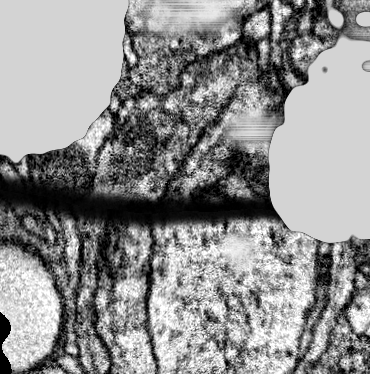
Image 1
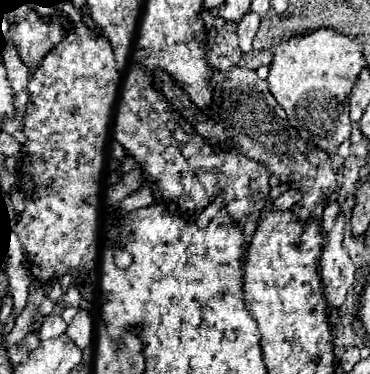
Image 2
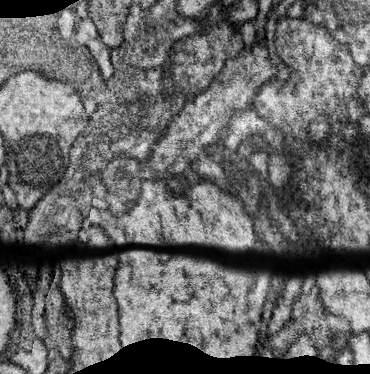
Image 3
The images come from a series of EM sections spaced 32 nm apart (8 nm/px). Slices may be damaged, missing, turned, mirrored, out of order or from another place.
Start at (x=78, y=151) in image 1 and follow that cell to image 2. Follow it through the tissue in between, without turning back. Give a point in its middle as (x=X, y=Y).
(x=310, y=76)

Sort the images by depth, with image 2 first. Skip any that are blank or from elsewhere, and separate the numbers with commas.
2, 3, 1

